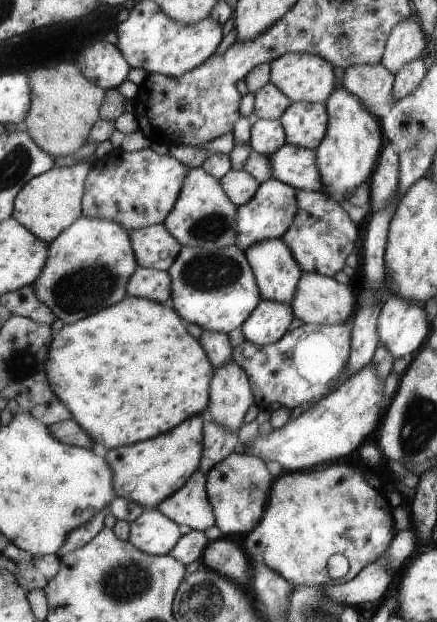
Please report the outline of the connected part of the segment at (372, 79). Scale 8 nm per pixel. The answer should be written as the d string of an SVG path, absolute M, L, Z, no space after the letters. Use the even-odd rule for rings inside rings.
M381 63L351 66L342 78L345 91L370 105L392 105L395 75Z

